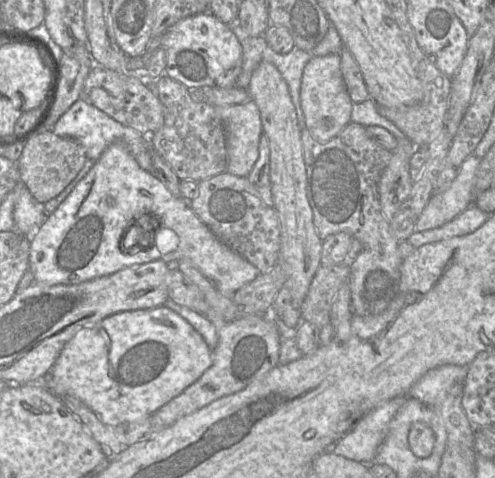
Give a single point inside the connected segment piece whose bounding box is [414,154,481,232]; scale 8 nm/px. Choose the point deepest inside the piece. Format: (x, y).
(442, 207)

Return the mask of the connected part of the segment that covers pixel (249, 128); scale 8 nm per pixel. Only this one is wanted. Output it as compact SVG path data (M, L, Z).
M250 99L242 104L215 107L215 110L226 132L226 171L247 178L259 157L263 135L259 109Z

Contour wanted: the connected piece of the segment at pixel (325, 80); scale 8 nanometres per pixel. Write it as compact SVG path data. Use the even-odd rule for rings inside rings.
M339 54L312 56L303 72L300 103L306 127L311 136L320 143L326 143L336 137L351 122L354 103L342 76Z

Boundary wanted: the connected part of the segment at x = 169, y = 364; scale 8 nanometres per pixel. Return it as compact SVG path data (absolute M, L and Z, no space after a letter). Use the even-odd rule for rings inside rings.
M166 306L157 308L123 311L112 314L96 323L80 329L64 346L53 367L46 376L46 387L58 397L73 397L80 400L96 413L102 423L117 427L125 423L133 423L151 417L164 404L182 393L193 384L212 364L212 349L202 335L183 317Z

